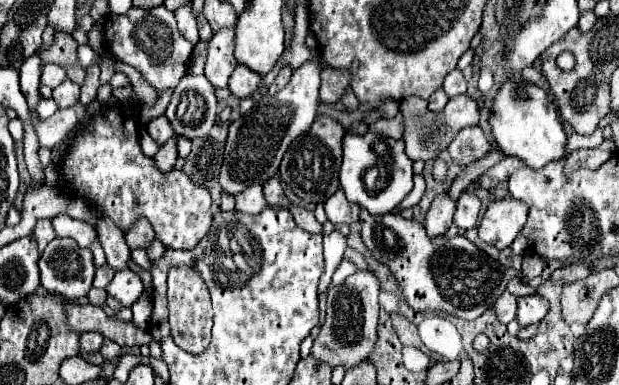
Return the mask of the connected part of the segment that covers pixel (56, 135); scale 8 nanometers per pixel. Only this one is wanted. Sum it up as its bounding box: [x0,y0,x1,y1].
[29,103,86,149]

